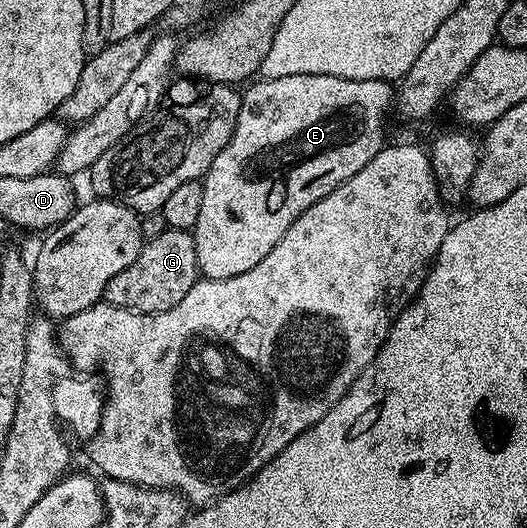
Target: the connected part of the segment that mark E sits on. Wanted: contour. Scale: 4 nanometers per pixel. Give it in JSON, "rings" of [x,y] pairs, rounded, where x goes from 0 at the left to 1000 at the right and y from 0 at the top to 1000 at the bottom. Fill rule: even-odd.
{"rings":[[[548,140],[541,148],[516,152],[491,148],[469,165],[463,165],[457,174],[461,191],[450,216],[450,239],[442,246],[442,261],[435,261],[427,284],[419,284],[419,292],[404,299],[404,314],[383,339],[381,407],[374,413],[366,445],[374,466],[380,517],[397,530],[442,527],[450,519],[465,519],[465,511],[480,511],[480,504],[488,504],[488,496],[495,496],[495,489],[503,489],[503,481],[510,481],[510,473],[518,473],[518,466],[526,466],[526,458],[541,451],[541,436],[548,436],[548,428],[556,428],[556,420],[564,420],[564,413],[579,405],[579,398],[586,398],[594,383],[609,383],[617,367],[639,360],[647,345],[670,337],[670,330],[677,330],[685,314],[700,314],[700,307],[715,299],[715,292],[738,265],[732,242],[734,203],[740,206],[746,197],[746,167],[732,152],[664,152],[624,140]]]}

